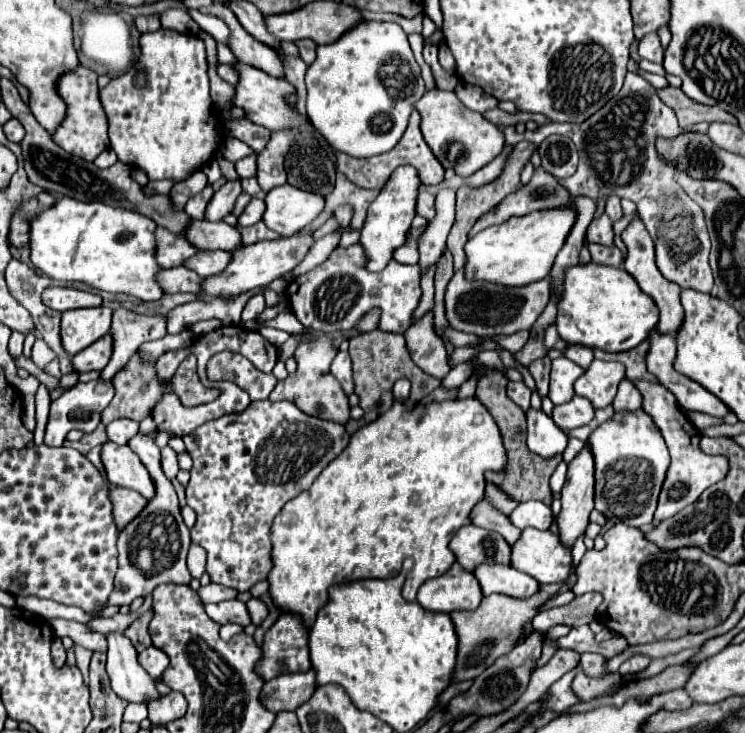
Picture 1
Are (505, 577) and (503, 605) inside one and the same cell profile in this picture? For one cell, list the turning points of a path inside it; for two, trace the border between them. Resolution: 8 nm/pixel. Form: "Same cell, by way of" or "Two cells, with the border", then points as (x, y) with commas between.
Two cells, with the border (484, 597), (497, 593), (506, 594), (507, 596), (513, 598), (525, 599), (536, 595), (536, 593), (539, 591), (540, 585)

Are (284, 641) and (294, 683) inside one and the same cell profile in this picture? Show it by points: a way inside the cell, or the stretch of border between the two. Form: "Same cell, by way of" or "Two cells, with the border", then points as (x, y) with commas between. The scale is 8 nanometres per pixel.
Two cells, with the border (264, 683), (267, 683), (269, 680), (272, 680), (273, 678), (280, 676), (281, 674), (306, 672), (309, 671), (312, 667)

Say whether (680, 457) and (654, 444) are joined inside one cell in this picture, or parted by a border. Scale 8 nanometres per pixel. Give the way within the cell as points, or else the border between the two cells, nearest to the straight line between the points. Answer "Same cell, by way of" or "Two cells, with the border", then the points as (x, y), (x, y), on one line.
Two cells, with the border (642, 409), (651, 416), (657, 428), (661, 431), (670, 454), (669, 469), (658, 497), (653, 523)

